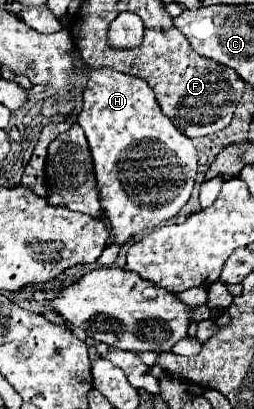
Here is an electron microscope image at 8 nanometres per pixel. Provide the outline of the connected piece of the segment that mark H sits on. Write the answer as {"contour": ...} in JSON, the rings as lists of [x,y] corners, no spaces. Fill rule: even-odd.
{"contour":[[[87,70],[89,82],[83,90],[83,110],[79,112],[77,124],[85,130],[89,150],[93,156],[95,180],[99,190],[99,202],[103,216],[109,220],[111,244],[99,256],[99,264],[109,266],[115,262],[123,244],[135,234],[151,234],[161,222],[171,220],[189,200],[197,176],[197,152],[191,140],[181,134],[175,124],[161,112],[149,84],[137,76],[127,76],[115,70]]]}

